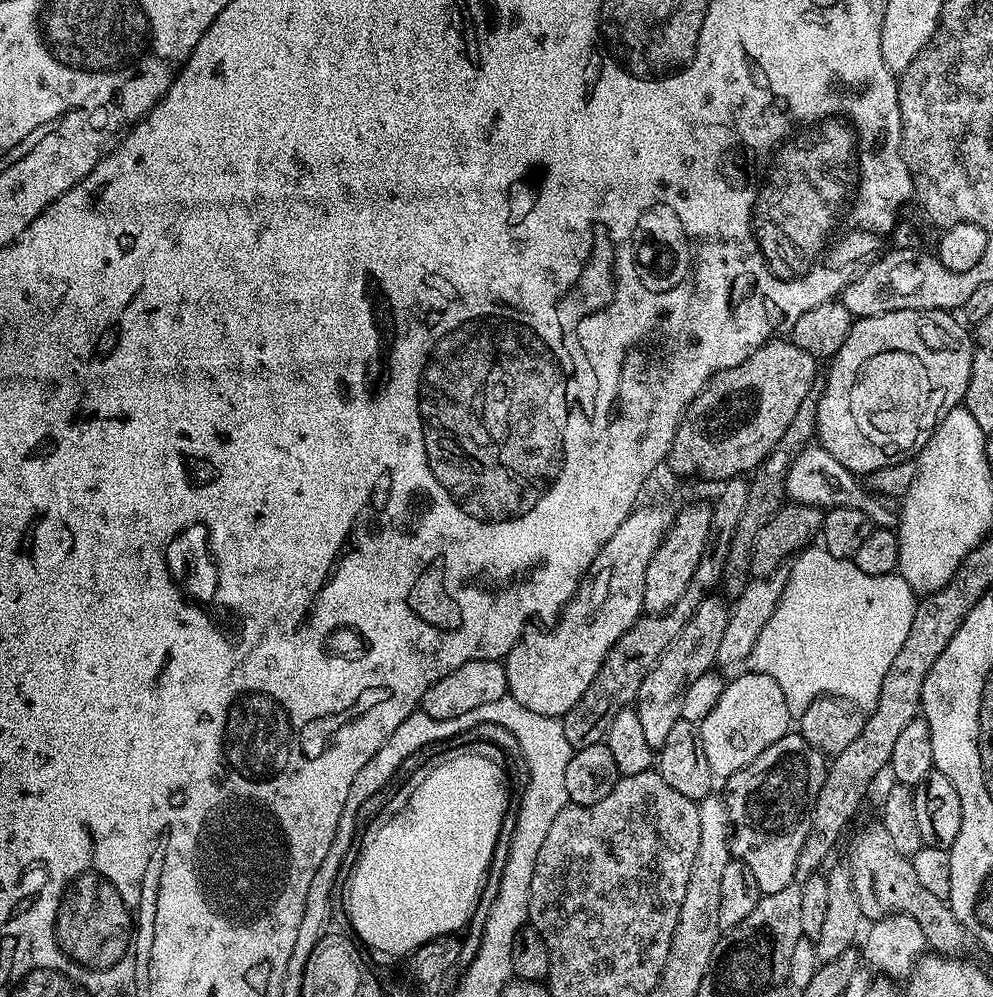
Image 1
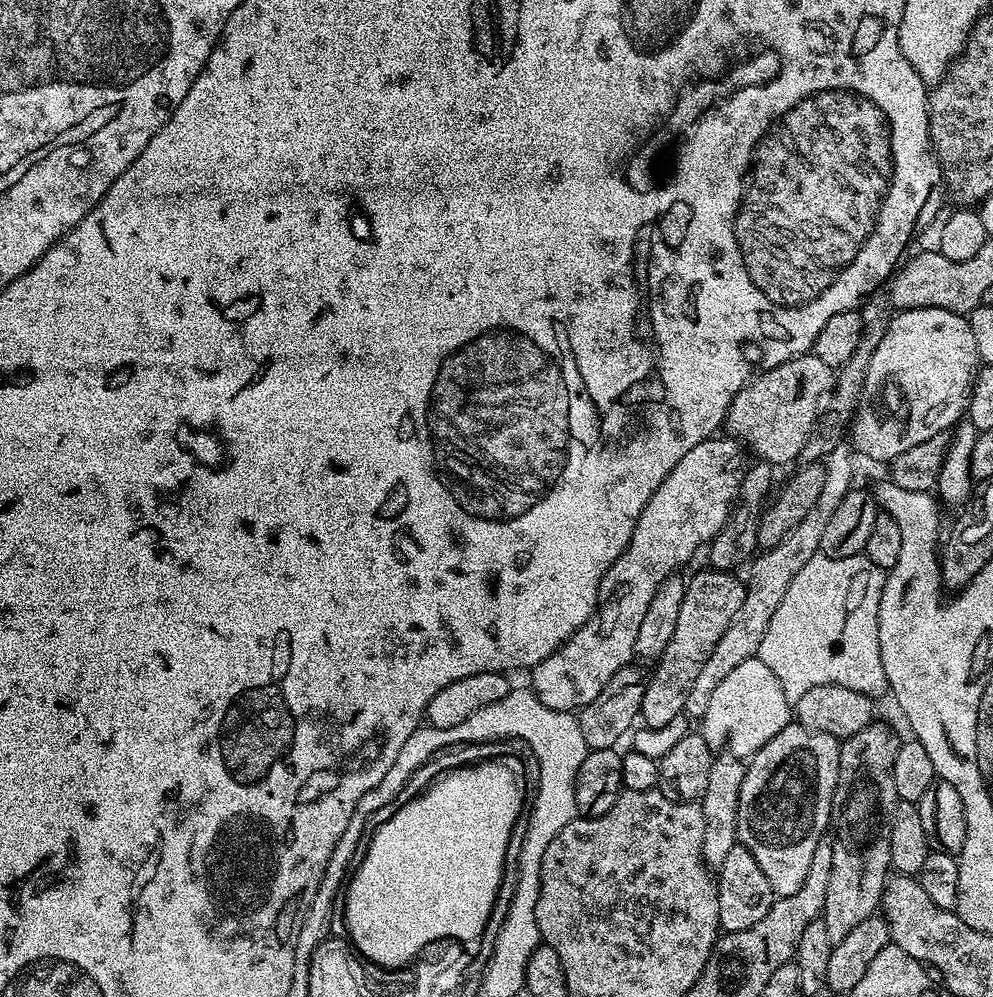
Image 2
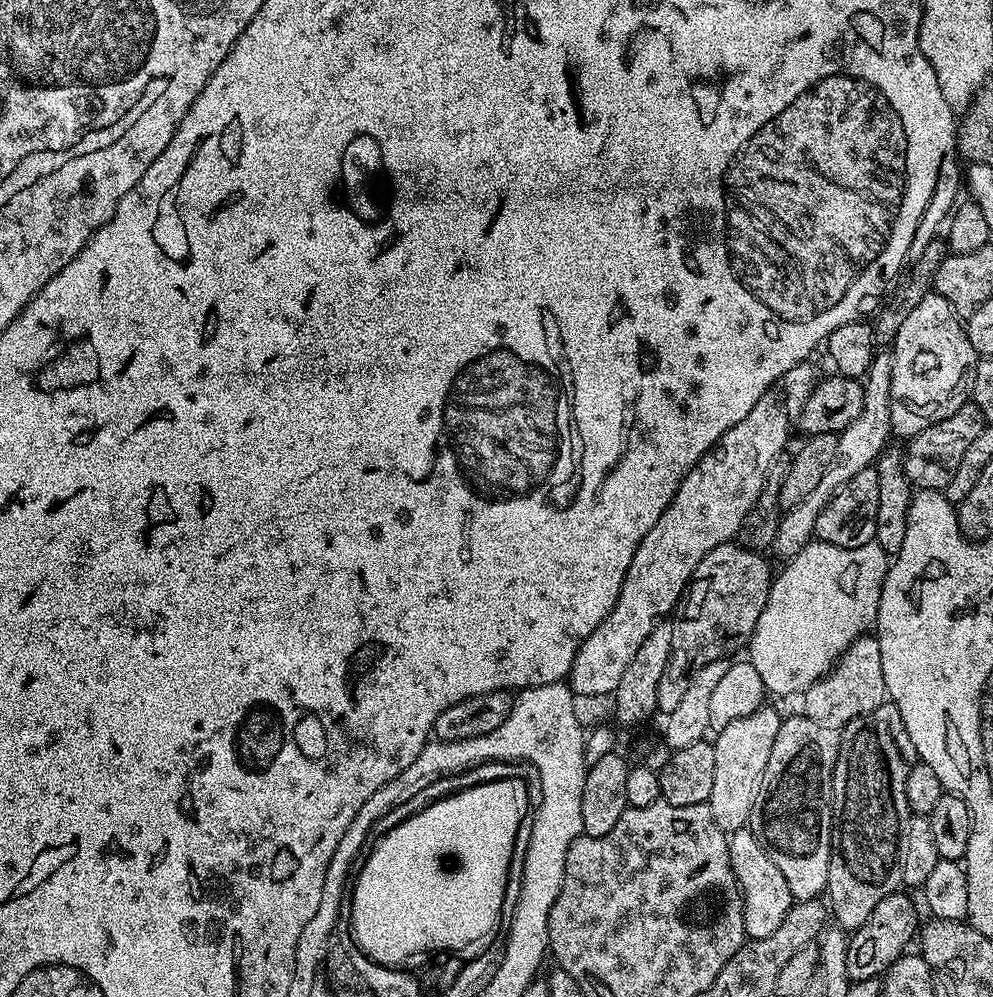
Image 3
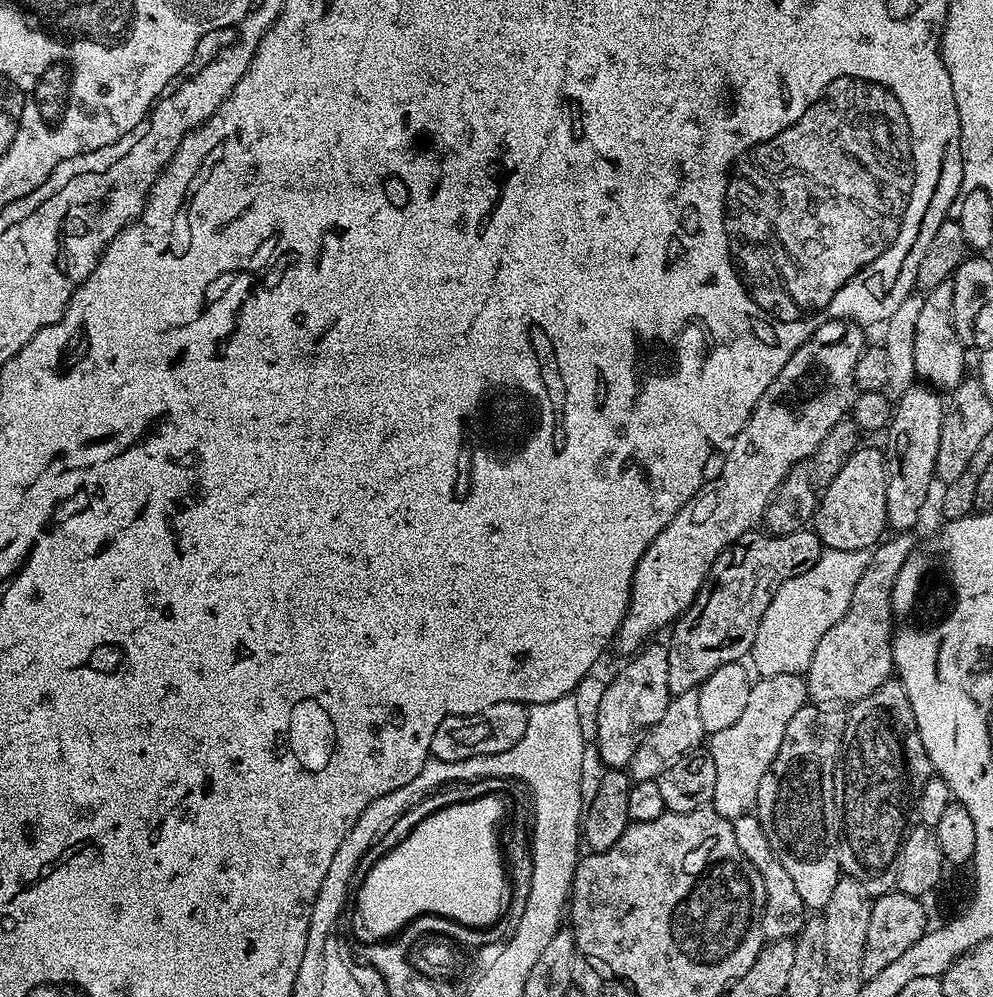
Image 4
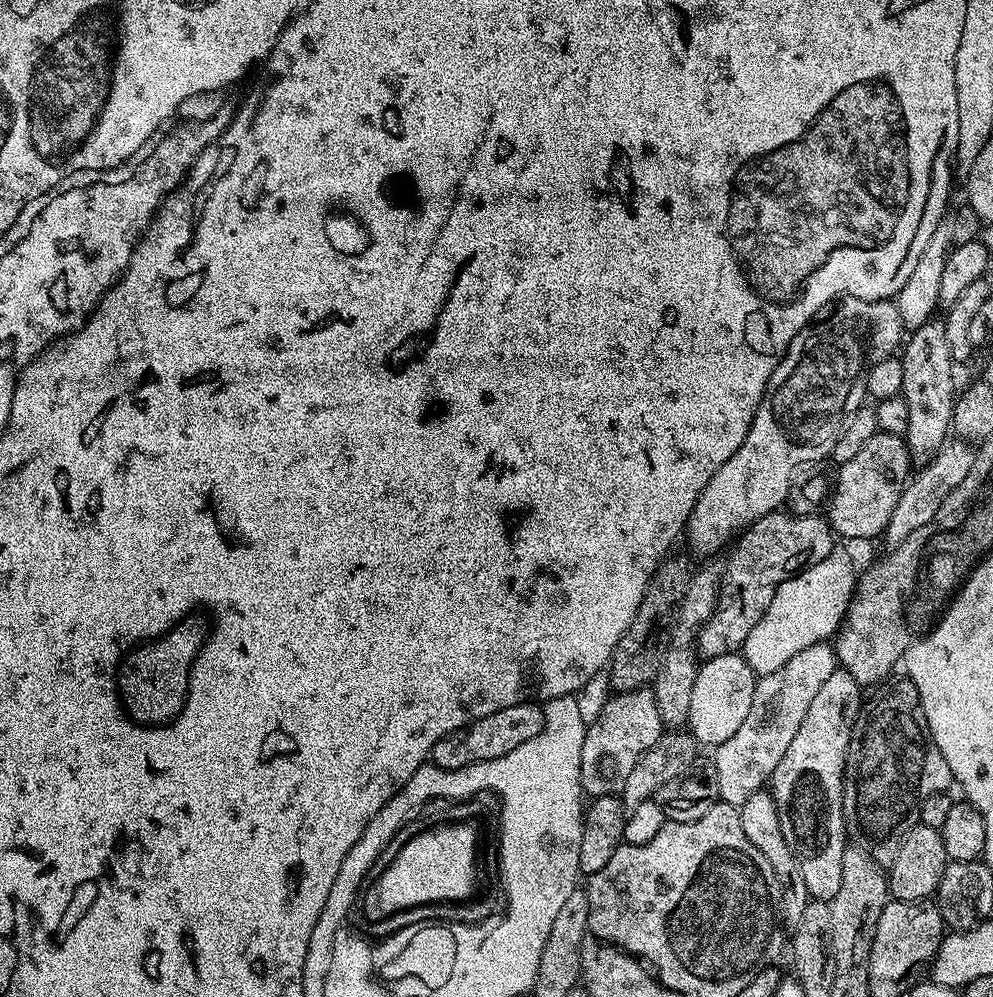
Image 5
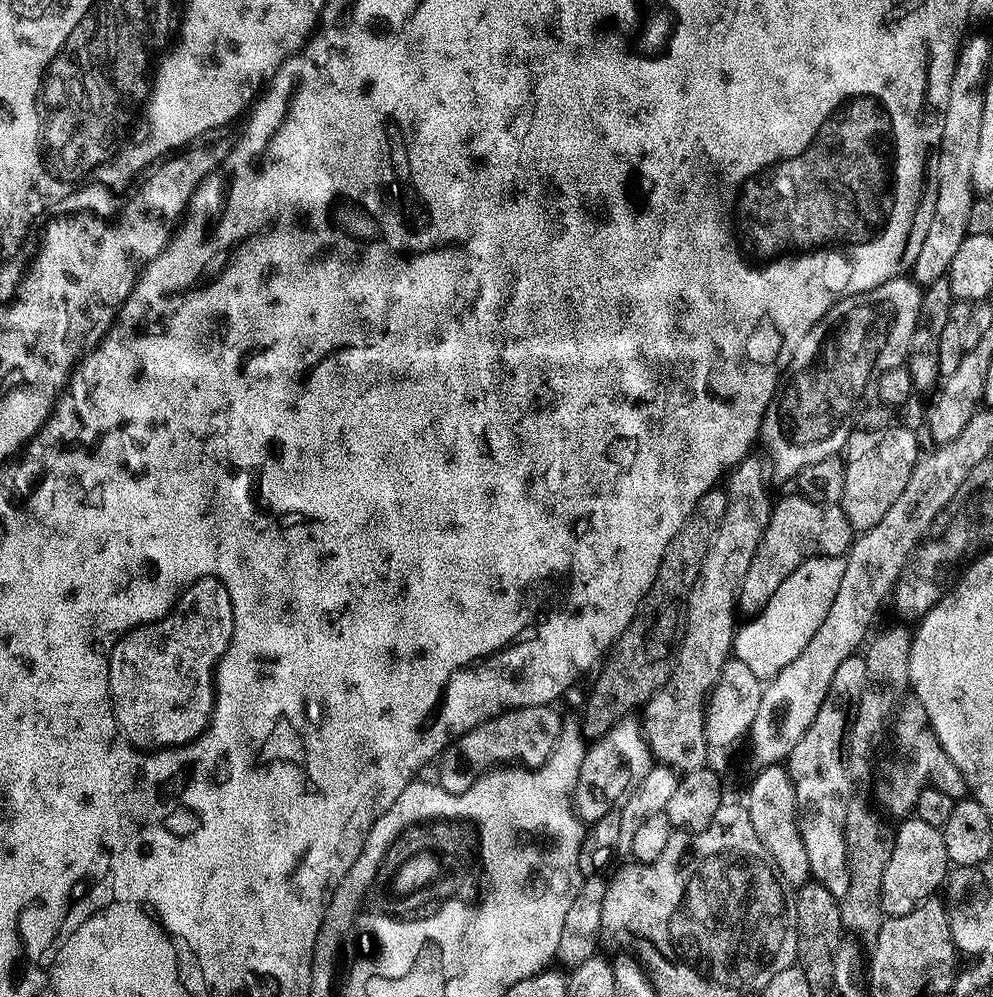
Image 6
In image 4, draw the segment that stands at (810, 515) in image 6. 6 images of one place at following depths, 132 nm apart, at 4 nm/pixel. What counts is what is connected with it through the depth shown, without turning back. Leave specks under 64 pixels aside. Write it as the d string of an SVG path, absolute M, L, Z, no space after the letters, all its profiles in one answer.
M753 530L742 538L738 538L710 566L704 585L685 612L680 613L679 620L671 625L672 637L666 640L670 671L668 675L668 691L672 696L686 694L699 689L718 666L726 666L743 661L751 653L754 646L754 634L758 634L758 626L762 626L762 614L766 614L766 606L778 594L778 586L814 566L818 562L822 545L815 531L805 530L794 534L773 536L767 530Z

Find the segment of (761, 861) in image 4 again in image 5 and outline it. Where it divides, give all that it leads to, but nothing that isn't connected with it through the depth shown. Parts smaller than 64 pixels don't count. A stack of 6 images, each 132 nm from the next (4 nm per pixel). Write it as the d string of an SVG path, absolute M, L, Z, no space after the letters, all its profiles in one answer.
M761 790L750 794L750 798L746 798L746 802L739 805L739 809L742 818L742 831L746 833L746 838L750 838L750 843L766 857L766 862L770 862L776 875L778 908L782 913L783 923L789 929L794 929L798 926L810 897L796 856L790 850L790 846L782 834L782 822L778 822L778 806L774 802L771 791Z

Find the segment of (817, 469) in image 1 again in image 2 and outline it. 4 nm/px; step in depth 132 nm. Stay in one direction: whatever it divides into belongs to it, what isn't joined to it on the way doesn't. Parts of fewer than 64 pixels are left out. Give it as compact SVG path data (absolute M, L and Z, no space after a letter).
M884 478L876 484L874 487L874 495L876 498L876 503L878 505L879 511L890 514L894 518L894 522L898 522L898 530L902 533L902 551L898 554L898 562L893 568L887 569L885 578L884 578L884 591L885 593L892 594L892 592L928 592L932 588L932 576L934 580L934 569L938 564L938 537L941 535L940 532L940 508L942 509L942 504L939 499L932 492L915 492L914 490L902 490L902 486L898 486L891 480L891 478Z

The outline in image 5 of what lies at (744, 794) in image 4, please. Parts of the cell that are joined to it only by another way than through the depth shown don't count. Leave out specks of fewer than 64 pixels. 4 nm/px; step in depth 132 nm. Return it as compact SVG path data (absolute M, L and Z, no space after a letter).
M823 642L806 646L802 654L794 654L786 666L778 666L774 674L759 677L754 690L754 702L742 726L726 742L715 745L714 763L718 770L718 794L726 804L742 805L750 794L761 791L771 781L782 754L790 746L810 702L818 695L818 690L826 683L826 678L834 674L838 667L836 649L831 643Z

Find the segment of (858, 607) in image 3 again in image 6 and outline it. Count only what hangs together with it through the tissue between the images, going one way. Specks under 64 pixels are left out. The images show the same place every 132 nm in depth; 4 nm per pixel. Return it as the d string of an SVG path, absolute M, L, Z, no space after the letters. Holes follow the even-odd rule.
M805 562L799 564L796 570L774 590L774 594L766 606L761 608L751 618L735 629L732 637L732 652L735 659L741 660L748 669L767 682L777 676L802 650L818 626L826 618L834 597L838 594L838 586L842 582L842 573L846 571L843 562ZM744 624L744 625L743 625Z

